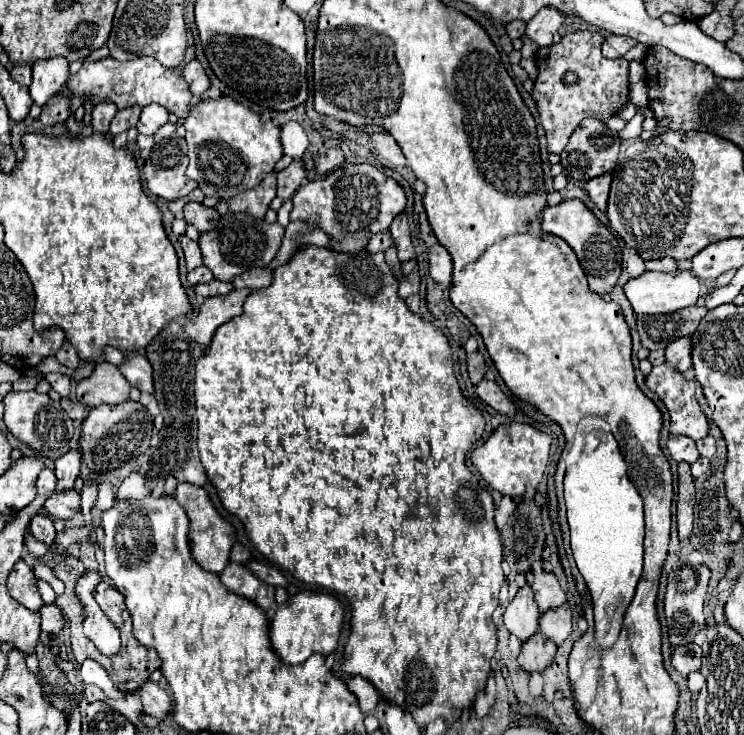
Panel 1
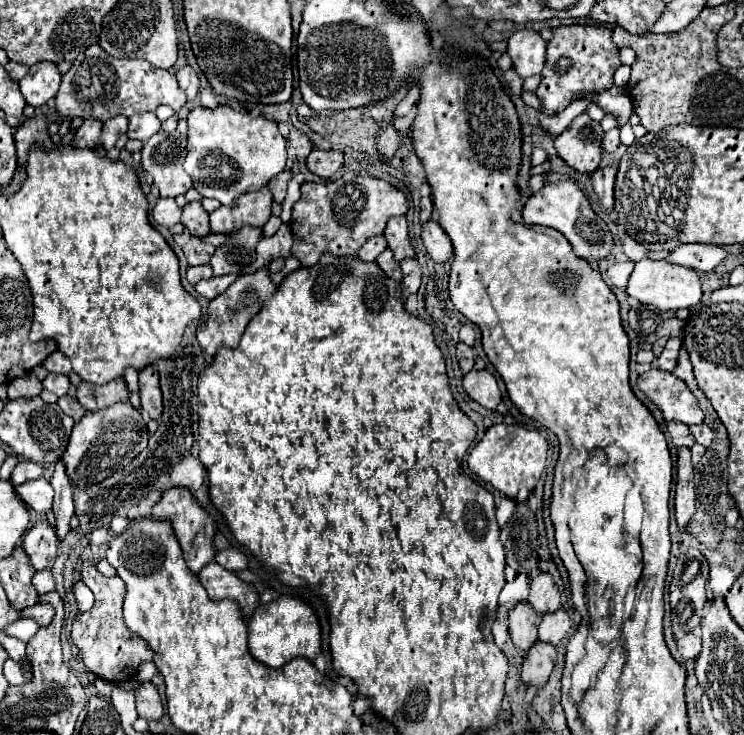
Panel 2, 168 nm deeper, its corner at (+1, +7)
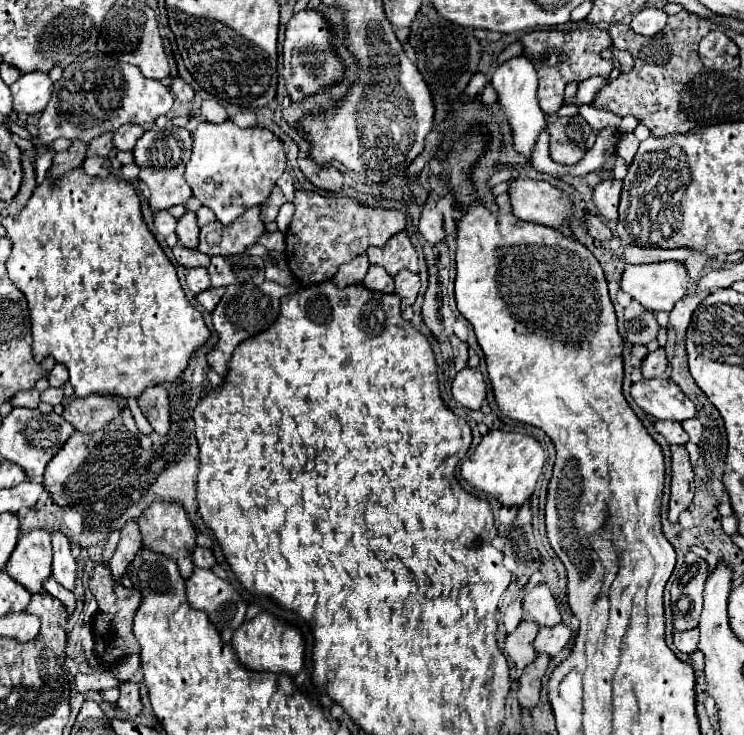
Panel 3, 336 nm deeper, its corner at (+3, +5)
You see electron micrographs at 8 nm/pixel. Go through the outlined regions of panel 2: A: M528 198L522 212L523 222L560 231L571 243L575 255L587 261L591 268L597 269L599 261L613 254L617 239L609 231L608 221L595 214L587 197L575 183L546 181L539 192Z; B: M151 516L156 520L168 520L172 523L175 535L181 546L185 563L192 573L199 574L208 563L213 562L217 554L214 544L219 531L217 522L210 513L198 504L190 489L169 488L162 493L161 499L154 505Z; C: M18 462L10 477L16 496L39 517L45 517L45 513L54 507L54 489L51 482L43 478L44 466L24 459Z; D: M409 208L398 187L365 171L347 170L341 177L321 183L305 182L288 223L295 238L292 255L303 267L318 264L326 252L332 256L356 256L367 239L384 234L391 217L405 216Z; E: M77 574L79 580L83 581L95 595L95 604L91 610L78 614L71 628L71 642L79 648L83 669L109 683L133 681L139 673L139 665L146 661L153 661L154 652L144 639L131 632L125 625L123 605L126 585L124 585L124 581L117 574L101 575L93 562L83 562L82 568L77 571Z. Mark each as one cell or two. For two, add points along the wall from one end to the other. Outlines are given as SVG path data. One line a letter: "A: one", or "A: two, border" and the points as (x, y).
A: one
B: one
C: two, border (42, 478), (26, 480), (15, 487)
D: one
E: one

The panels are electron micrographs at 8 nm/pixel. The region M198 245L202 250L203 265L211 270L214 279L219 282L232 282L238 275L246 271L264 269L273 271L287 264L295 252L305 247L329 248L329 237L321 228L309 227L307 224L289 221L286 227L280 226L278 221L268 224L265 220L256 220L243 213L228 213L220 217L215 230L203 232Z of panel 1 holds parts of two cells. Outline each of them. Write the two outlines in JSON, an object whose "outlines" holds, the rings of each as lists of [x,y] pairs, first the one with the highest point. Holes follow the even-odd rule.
{"outlines":[[[[228,213],[220,217],[215,230],[201,233],[198,245],[202,250],[203,265],[211,270],[215,280],[232,282],[246,271],[267,267],[280,249],[284,233],[285,227],[278,221],[268,224],[243,213]]],[[[289,221],[285,227],[284,237],[276,256],[268,264],[270,271],[287,264],[295,252],[303,250],[305,247],[329,248],[329,237],[325,235],[321,228],[309,227],[307,224],[296,221]]]]}

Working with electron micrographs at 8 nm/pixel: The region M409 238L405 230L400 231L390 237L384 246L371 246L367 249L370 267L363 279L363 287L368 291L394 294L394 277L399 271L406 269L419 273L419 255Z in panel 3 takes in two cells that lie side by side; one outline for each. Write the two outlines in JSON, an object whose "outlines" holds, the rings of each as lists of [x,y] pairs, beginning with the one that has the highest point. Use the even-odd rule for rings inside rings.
{"outlines":[[[[404,230],[390,237],[389,242],[382,247],[369,247],[366,255],[370,265],[383,267],[384,271],[387,271],[387,274],[393,278],[403,269],[418,274],[419,255],[409,238]]],[[[370,265],[362,285],[366,287],[368,291],[394,294],[394,278],[390,277],[387,271],[384,271],[384,268],[378,265]]]]}

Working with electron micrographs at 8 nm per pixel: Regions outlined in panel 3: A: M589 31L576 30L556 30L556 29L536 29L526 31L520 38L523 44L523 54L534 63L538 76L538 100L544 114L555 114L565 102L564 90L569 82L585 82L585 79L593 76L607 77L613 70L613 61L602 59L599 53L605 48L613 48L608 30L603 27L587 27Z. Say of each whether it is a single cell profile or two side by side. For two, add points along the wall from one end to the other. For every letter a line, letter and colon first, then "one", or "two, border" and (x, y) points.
A: one

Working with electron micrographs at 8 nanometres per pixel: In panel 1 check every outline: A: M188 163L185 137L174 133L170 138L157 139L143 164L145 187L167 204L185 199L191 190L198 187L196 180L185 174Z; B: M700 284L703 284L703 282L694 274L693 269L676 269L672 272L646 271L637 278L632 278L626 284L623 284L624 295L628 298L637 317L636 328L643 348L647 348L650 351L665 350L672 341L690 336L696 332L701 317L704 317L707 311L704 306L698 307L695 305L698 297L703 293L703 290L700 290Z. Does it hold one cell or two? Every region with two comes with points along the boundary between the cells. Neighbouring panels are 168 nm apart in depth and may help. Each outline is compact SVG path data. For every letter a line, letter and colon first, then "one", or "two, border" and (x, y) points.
A: one
B: two, border (695, 305), (666, 314), (638, 314), (636, 316)

